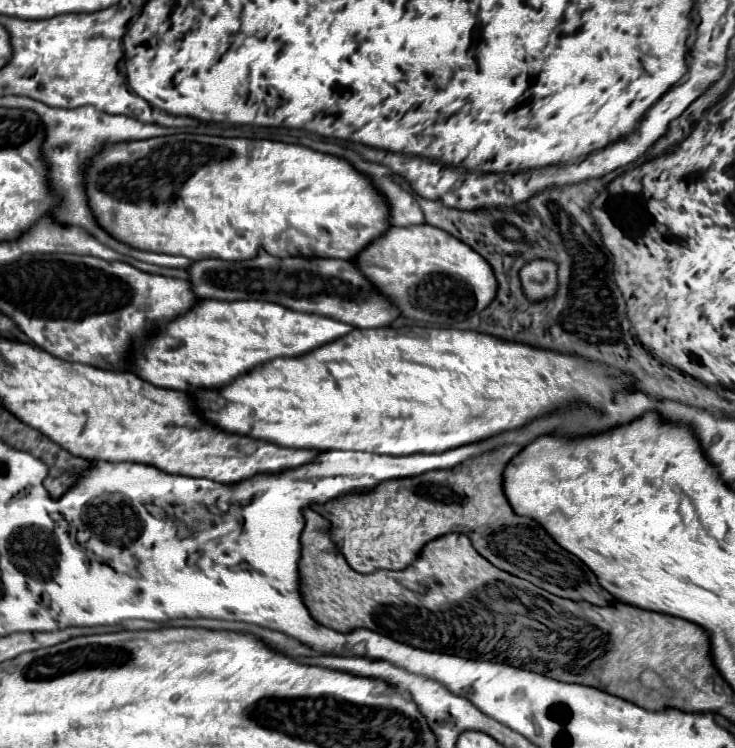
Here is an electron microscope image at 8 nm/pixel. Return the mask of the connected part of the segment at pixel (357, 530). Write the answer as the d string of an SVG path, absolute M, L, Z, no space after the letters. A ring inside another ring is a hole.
M503 444L491 452L465 460L455 468L431 470L411 478L385 480L369 492L345 494L325 504L313 504L311 508L331 522L333 544L343 554L347 564L359 574L371 574L381 568L403 570L417 558L425 542L435 540L445 532L459 530L465 532L473 548L499 570L505 570L539 588L545 588L559 598L585 600L595 606L613 604L613 596L599 586L595 574L577 556L561 550L535 520L517 516L505 500L501 474L505 470L505 464L519 452L521 448L517 444ZM433 502L443 504L435 504L433 510ZM465 504L475 504L477 510L467 510ZM443 512L459 512L453 516L455 520L473 520L473 514L475 520L477 516L487 516L489 524L467 528L457 526L455 520L449 520L447 526L443 522Z

